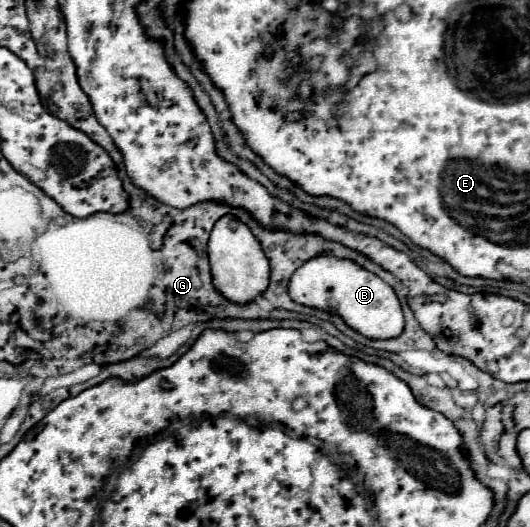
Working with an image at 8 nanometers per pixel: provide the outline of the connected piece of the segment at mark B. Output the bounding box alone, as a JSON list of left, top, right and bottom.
[289,253,405,339]

